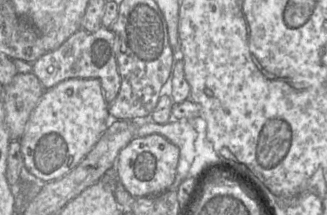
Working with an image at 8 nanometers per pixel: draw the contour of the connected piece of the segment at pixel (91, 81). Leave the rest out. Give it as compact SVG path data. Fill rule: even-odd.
M71 78L45 90L20 138L25 169L45 183L65 176L91 151L110 121L97 78Z

